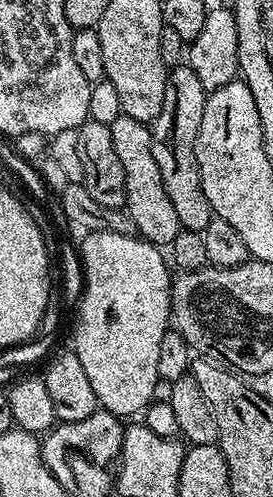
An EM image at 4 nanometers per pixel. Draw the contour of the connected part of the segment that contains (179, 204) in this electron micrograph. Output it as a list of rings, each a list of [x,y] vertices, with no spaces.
[[[180,63],[168,72],[165,83],[165,107],[161,107],[161,115],[150,126],[151,142],[153,143],[153,159],[157,159],[157,167],[161,171],[161,183],[165,183],[165,192],[173,203],[173,211],[177,211],[180,230],[188,229],[191,232],[202,234],[205,227],[209,227],[212,211],[209,199],[205,199],[205,191],[201,191],[201,171],[197,167],[197,131],[201,131],[201,115],[205,111],[208,90],[201,87],[201,79],[193,75],[191,66]]]

